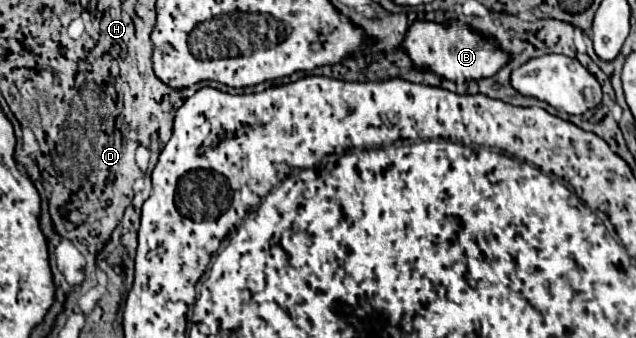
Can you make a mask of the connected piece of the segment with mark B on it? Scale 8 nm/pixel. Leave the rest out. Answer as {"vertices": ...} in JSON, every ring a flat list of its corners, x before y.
{"vertices":[[416,22,406,34,404,48,410,52,416,68,434,70,436,74,454,82,494,76,508,62,508,56,500,52,492,40,482,40,462,22,452,22,448,26,440,26,434,22]]}

